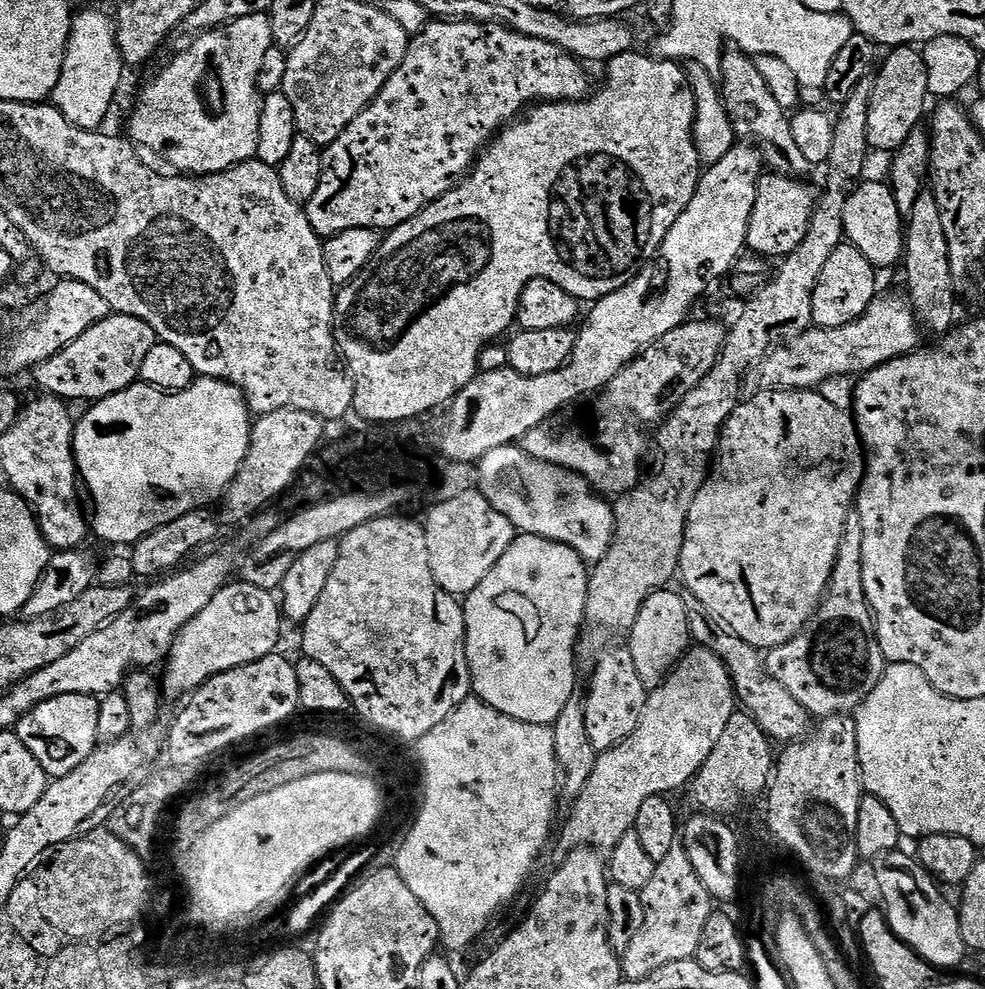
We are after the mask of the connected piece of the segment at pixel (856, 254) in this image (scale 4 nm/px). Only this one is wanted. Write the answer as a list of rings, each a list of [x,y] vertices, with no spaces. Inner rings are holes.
[[[842,243],[826,261],[826,267],[814,286],[814,310],[812,322],[817,328],[837,328],[854,322],[867,312],[878,295],[876,289],[877,269],[850,243]]]

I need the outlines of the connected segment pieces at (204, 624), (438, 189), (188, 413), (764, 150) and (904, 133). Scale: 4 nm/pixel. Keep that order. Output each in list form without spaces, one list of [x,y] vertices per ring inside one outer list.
[[[229,582],[222,590],[218,590],[218,594],[210,598],[207,606],[197,616],[190,618],[190,622],[186,622],[186,626],[182,626],[182,630],[172,639],[166,652],[168,665],[164,668],[163,695],[165,692],[168,696],[182,695],[183,697],[185,694],[195,692],[207,680],[226,670],[234,670],[238,666],[246,666],[250,662],[258,662],[262,658],[273,655],[277,651],[276,643],[280,640],[281,621],[278,619],[278,612],[274,604],[274,609],[272,609],[272,604],[268,600],[271,599],[261,595],[254,586],[243,582]]]
[[[433,19],[411,37],[404,61],[382,90],[322,152],[322,178],[306,205],[308,221],[321,238],[351,228],[391,230],[414,218],[460,183],[481,152],[505,126],[537,102],[583,100],[589,95],[585,65],[550,42],[522,36],[502,24]]]
[[[197,379],[186,390],[181,392],[157,392],[155,388],[149,388],[143,382],[137,382],[131,388],[122,390],[113,396],[107,396],[105,400],[97,400],[91,405],[92,408],[84,417],[75,421],[76,433],[72,442],[72,450],[76,455],[76,470],[83,487],[92,495],[92,512],[90,516],[90,532],[94,537],[105,540],[108,544],[125,544],[131,546],[141,540],[150,530],[158,530],[158,526],[166,526],[166,522],[174,522],[174,518],[182,518],[182,514],[199,512],[207,509],[207,504],[215,505],[223,497],[224,492],[231,486],[244,459],[248,453],[248,443],[252,433],[250,413],[248,405],[238,395],[231,384],[222,380]]]
[[[739,50],[725,51],[720,62],[718,83],[720,83],[718,96],[735,135],[741,141],[758,149],[760,159],[769,173],[803,181],[804,175],[810,172],[810,166],[802,155],[802,150],[798,150],[798,146],[794,143],[789,113],[778,104],[774,94],[770,92],[770,87],[762,78],[755,59],[745,56]]]
[[[912,46],[903,48],[893,48],[887,53],[888,57],[884,60],[884,65],[879,65],[876,80],[872,84],[872,97],[870,98],[870,106],[868,107],[868,147],[885,154],[891,154],[897,148],[902,146],[902,142],[906,142],[906,138],[910,138],[910,134],[914,129],[921,127],[922,121],[925,119],[926,108],[924,112],[924,103],[930,100],[928,94],[928,79],[926,78],[926,62],[924,61],[923,51],[917,50]]]

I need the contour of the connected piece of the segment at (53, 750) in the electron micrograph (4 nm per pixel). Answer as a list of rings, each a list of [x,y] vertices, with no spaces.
[[[62,694],[58,698],[50,698],[38,706],[34,706],[32,710],[27,712],[27,714],[21,717],[20,721],[17,722],[14,731],[18,742],[30,752],[34,758],[34,762],[44,771],[45,777],[55,778],[57,776],[70,774],[70,770],[74,770],[80,766],[82,762],[86,762],[86,758],[90,753],[96,751],[98,747],[96,743],[97,726],[97,697],[87,696],[86,694]]]

